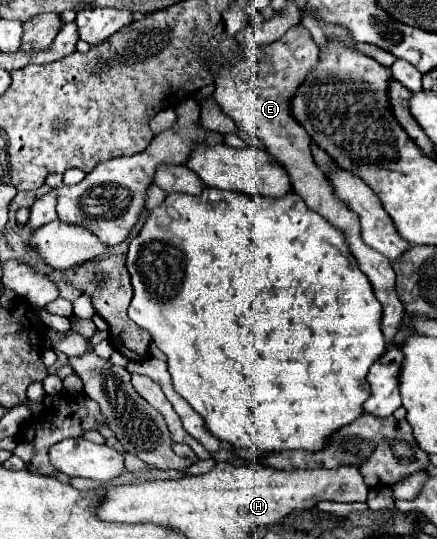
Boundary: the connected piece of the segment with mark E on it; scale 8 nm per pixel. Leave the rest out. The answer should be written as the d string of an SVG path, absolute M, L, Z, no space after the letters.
M297 24L289 28L275 44L271 46L259 46L252 41L252 32L247 31L247 42L239 44L242 52L241 60L229 68L215 68L217 78L215 78L215 100L221 106L221 110L233 118L233 122L249 132L255 138L261 138L265 142L267 152L287 170L293 190L305 200L305 204L325 216L333 226L345 232L347 242L351 246L353 256L359 260L359 268L363 274L367 274L369 282L373 284L377 300L383 304L383 336L385 344L391 346L395 334L401 330L401 322L405 318L403 304L399 302L395 294L395 272L391 268L391 262L379 254L377 250L369 248L359 234L359 220L353 212L347 210L343 202L339 202L333 196L333 190L327 182L327 176L315 166L309 144L311 136L307 130L293 118L291 112L291 102L297 94L297 88L303 84L307 74L319 64L319 46L313 42L311 32L303 26Z

